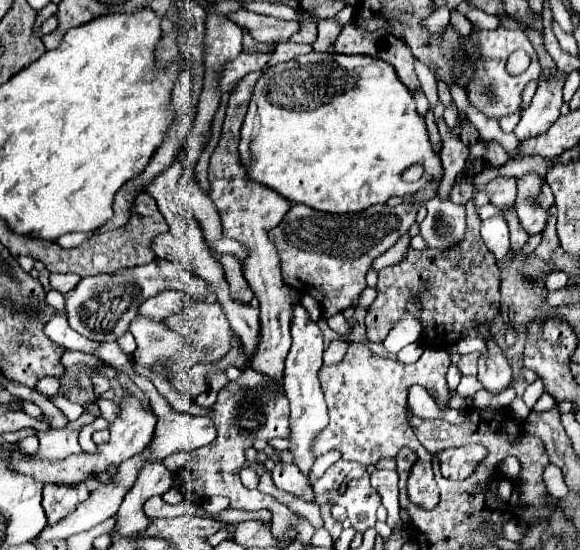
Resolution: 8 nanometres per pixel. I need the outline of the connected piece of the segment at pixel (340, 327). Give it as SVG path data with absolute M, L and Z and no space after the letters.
M341 313L335 315L335 317L327 317L325 321L327 321L327 325L329 325L333 331L337 331L337 333L347 333L347 331L349 331L349 325L347 325L347 321L345 321L345 317L343 317Z

